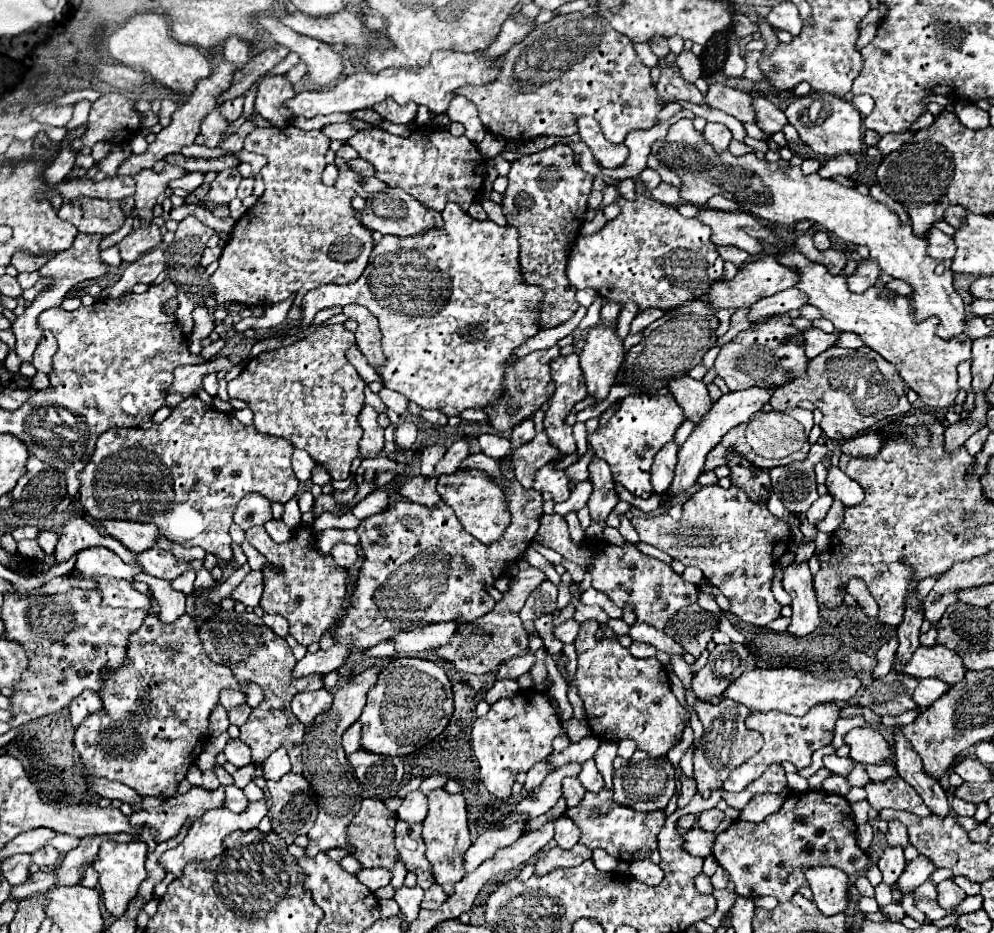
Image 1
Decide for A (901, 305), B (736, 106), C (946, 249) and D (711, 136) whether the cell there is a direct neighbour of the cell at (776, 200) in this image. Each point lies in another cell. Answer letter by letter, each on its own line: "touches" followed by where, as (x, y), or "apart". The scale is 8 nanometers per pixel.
A: touches (937, 324)
B: apart
C: touches (929, 255)
D: touches (712, 146)

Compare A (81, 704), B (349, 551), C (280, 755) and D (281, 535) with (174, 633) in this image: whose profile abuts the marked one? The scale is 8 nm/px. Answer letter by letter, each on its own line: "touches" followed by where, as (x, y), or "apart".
A: touches (92, 713)
B: apart
C: apart
D: apart

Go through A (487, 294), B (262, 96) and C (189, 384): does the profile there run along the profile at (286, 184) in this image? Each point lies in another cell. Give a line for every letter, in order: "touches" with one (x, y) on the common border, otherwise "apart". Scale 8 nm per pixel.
A: touches (334, 284)
B: touches (280, 127)
C: apart

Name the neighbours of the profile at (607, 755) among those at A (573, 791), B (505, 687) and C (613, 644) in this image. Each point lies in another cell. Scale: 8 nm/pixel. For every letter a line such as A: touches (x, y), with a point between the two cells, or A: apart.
A: apart
B: apart
C: touches (609, 739)

